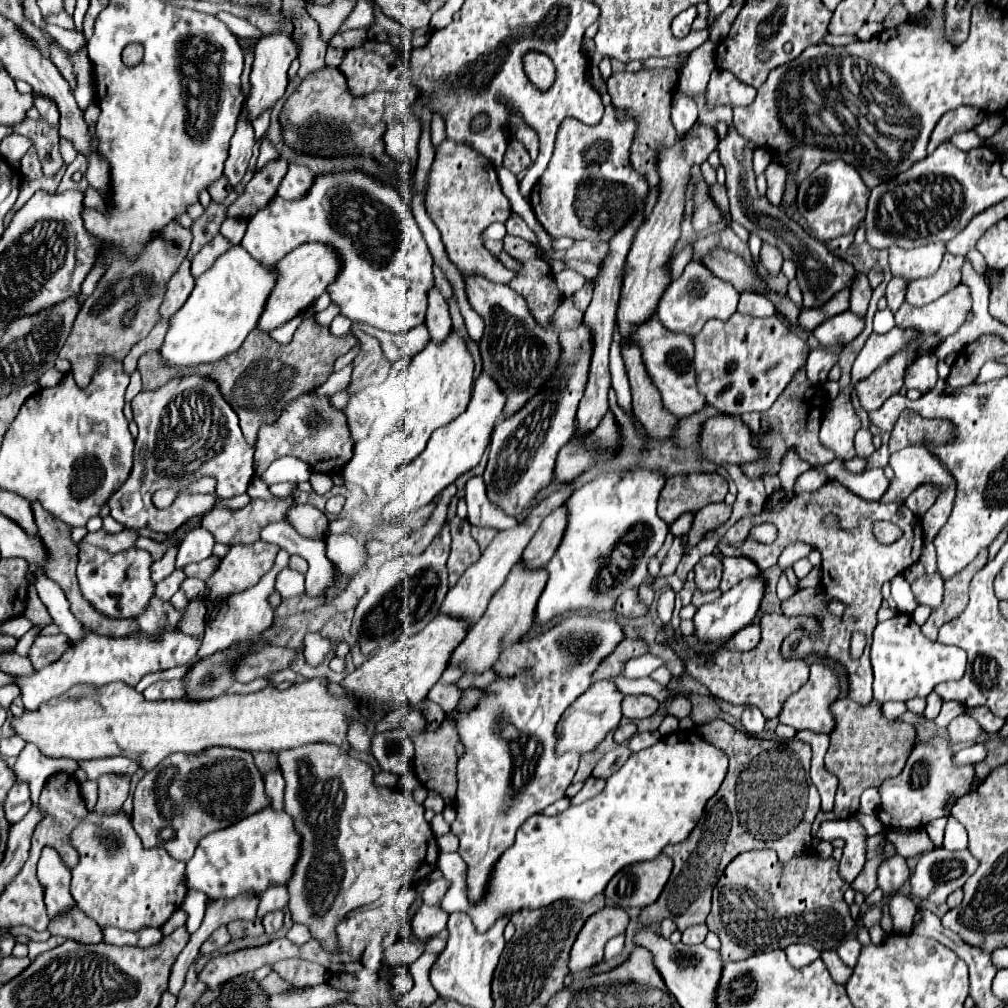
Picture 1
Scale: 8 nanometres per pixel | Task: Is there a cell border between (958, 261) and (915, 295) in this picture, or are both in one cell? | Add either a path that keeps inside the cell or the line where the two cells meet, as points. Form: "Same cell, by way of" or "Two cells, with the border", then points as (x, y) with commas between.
Same cell, by way of (924, 285), (915, 287)

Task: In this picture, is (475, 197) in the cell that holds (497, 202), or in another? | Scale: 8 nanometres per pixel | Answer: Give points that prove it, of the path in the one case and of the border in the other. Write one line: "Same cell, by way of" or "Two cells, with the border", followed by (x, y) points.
Same cell, by way of (486, 203)

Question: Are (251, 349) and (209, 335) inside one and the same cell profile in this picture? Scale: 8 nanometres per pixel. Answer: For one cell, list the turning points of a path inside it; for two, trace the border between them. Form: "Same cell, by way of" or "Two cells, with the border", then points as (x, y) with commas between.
Two cells, with the border (159, 354), (160, 358), (167, 365), (178, 368), (220, 361), (223, 360), (223, 357), (238, 352), (241, 345), (246, 341), (247, 335), (258, 328)

